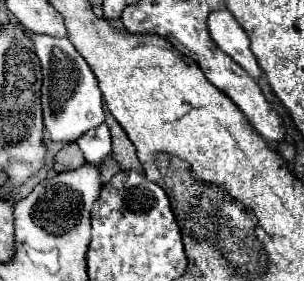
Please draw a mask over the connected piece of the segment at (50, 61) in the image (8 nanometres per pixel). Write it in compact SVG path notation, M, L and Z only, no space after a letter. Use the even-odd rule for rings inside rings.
M27 29L23 31L33 41L35 53L41 61L41 73L43 73L41 105L43 105L45 129L53 141L73 143L87 129L95 129L95 125L101 125L105 119L103 97L97 87L97 77L93 75L87 61L79 55L79 51L73 47L73 43L67 37L57 39L49 35L37 35Z

